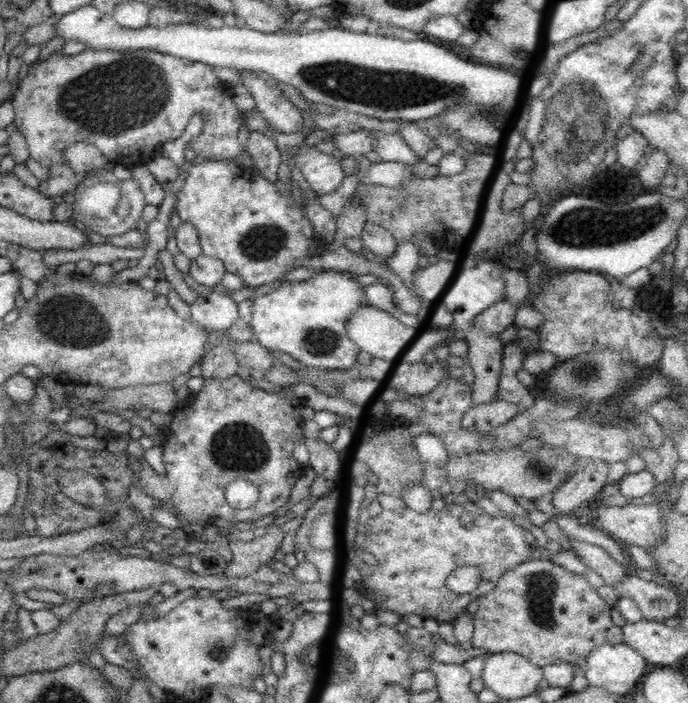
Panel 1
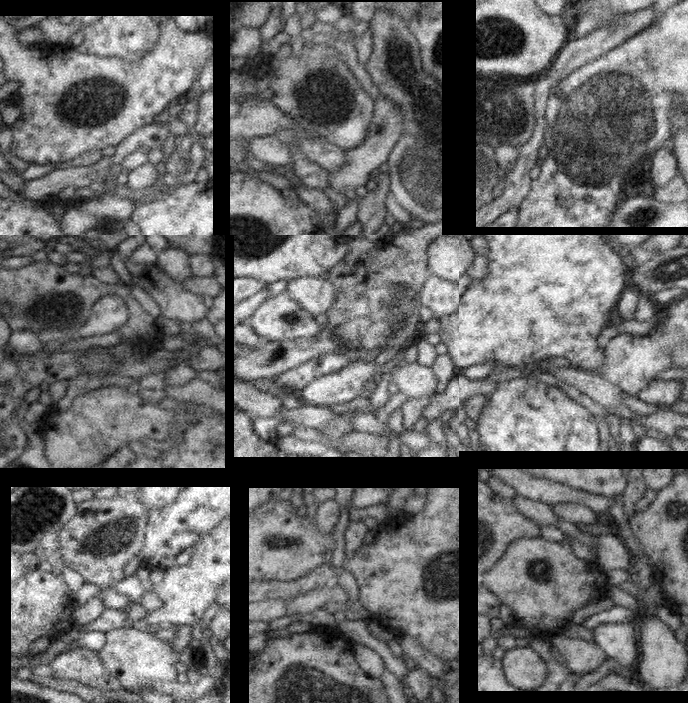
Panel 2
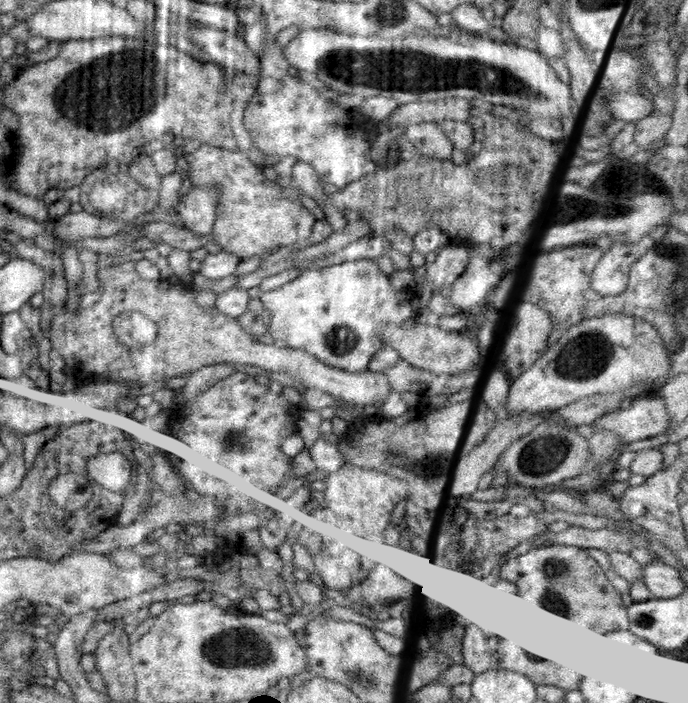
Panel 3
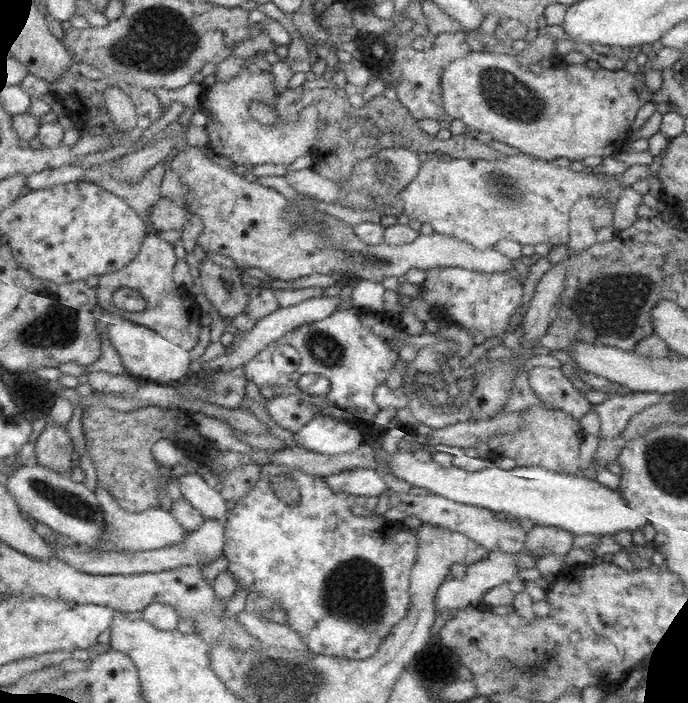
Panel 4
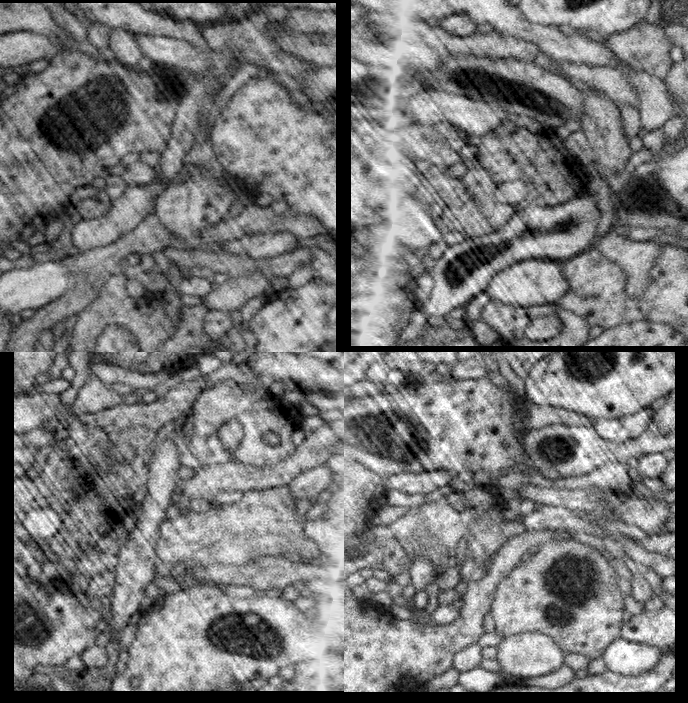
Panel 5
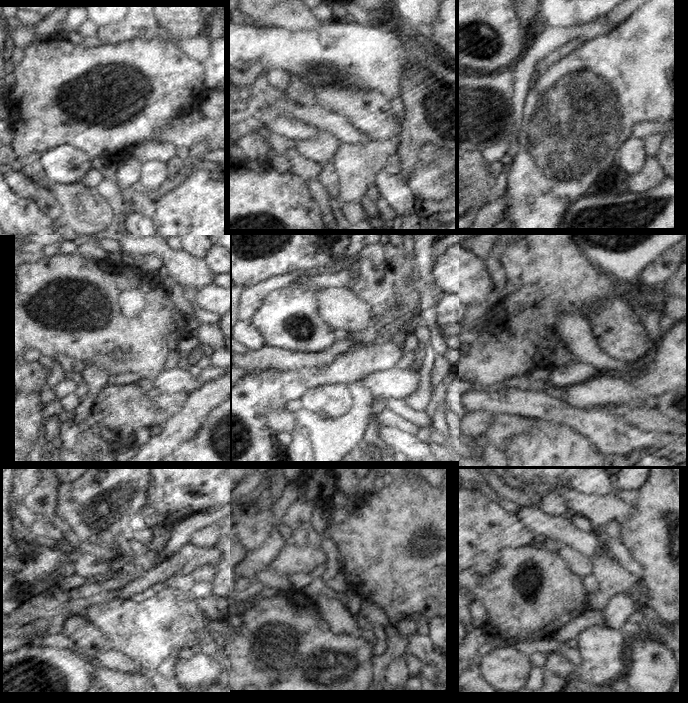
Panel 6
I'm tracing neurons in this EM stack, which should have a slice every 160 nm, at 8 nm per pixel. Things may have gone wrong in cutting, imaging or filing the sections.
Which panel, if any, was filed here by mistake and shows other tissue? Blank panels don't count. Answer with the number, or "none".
none

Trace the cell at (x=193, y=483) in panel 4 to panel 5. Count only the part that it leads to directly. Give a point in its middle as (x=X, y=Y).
(x=421, y=140)

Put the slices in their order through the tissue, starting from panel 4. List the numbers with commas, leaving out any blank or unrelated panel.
4, 5, 3, 1, 6, 2

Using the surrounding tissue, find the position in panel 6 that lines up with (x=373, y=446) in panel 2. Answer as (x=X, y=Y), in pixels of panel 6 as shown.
(x=371, y=450)

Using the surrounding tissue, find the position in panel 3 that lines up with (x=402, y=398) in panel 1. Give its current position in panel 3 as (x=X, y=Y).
(x=429, y=403)

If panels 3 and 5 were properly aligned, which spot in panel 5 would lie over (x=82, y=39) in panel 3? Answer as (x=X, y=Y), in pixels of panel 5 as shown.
(x=62, y=62)

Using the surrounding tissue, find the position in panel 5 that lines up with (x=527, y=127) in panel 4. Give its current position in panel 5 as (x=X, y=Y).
(x=231, y=612)

